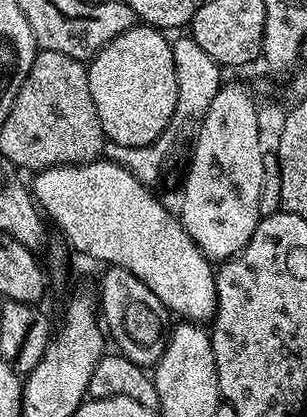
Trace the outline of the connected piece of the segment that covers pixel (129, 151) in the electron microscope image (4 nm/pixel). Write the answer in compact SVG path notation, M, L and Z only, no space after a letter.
M191 36L175 39L172 42L172 51L174 52L174 78L177 81L177 99L175 101L175 117L172 124L167 127L148 146L120 145L117 142L105 141L103 157L107 161L117 163L119 166L126 168L138 181L144 185L153 185L164 170L170 155L172 155L180 140L180 127L183 126L184 120L196 112L207 110L210 102L220 90L222 85L222 68L216 61L201 47Z

